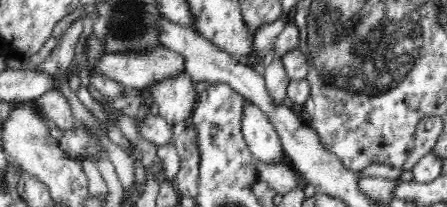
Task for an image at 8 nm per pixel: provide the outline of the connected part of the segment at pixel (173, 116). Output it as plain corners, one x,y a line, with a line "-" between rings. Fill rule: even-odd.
184,72
166,82
154,83
147,87
150,102
158,106
158,115
170,125
180,129
189,123
193,114
197,93
196,83

